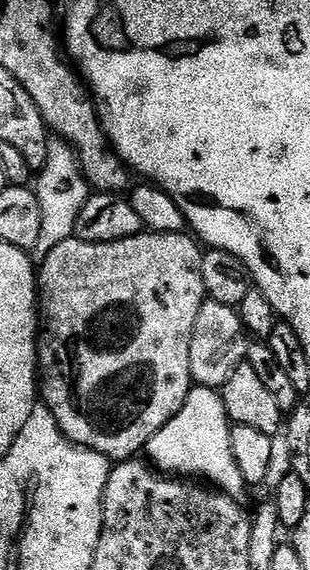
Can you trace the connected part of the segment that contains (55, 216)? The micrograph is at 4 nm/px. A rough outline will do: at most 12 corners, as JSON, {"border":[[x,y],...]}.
{"border":[[65,139],[37,177],[43,258],[75,236],[92,190]]}

